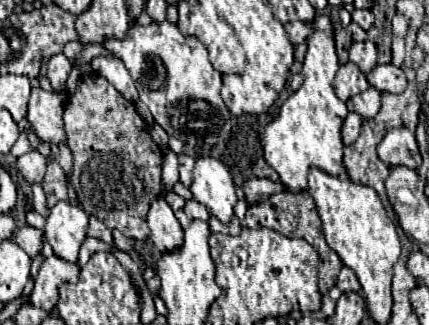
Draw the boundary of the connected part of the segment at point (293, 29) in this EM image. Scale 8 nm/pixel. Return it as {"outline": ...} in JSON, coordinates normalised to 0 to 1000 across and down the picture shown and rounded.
{"outline":[[[671,68],[671,74],[662,74],[662,86],[667,86],[667,98],[671,98],[671,111],[676,111],[676,129],[690,142],[690,135],[704,135],[704,129],[713,129],[713,117],[727,105],[727,86],[723,86],[723,74],[718,68]]]}

